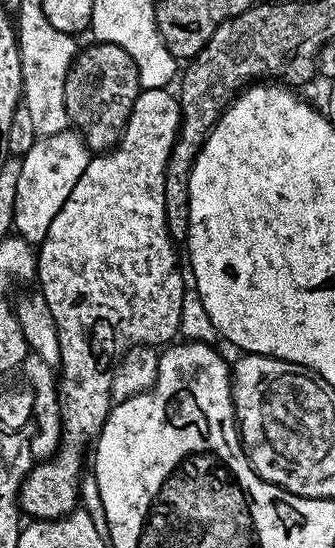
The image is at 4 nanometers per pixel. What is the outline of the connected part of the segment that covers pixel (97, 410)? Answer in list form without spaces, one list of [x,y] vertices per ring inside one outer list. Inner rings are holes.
[[[168,88],[142,89],[135,99],[135,107],[131,107],[124,135],[111,151],[90,160],[87,171],[79,175],[75,191],[71,191],[67,203],[63,203],[63,211],[55,215],[37,249],[35,281],[41,284],[39,292],[47,299],[47,307],[51,307],[55,318],[61,352],[59,373],[64,382],[69,382],[73,393],[65,388],[59,393],[61,444],[48,459],[38,460],[21,482],[19,508],[29,519],[54,521],[78,508],[83,476],[81,464],[87,461],[85,448],[88,445],[90,448],[115,404],[107,379],[97,379],[97,353],[113,353],[113,349],[128,351],[135,345],[161,347],[172,342],[181,331],[179,311],[183,311],[187,281],[181,278],[181,269],[177,266],[178,246],[169,234],[163,199],[167,159],[181,126],[181,102],[169,92]]]

